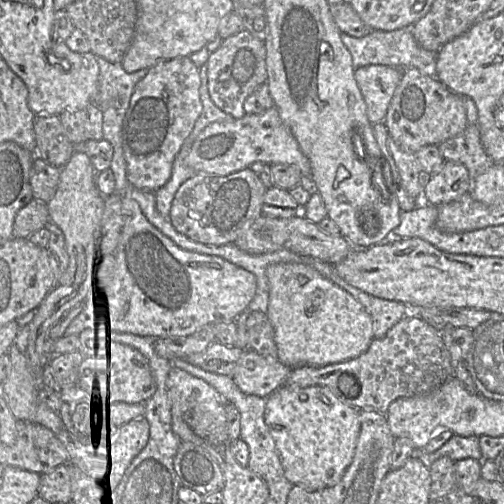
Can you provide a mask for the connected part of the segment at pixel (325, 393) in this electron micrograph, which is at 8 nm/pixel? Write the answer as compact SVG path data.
M284 384L265 402L265 423L273 437L285 477L293 485L318 491L337 485L351 464L360 433L360 411L340 401L324 386L300 387Z

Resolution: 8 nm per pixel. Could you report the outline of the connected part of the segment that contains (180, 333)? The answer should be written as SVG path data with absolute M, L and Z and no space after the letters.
M129 183L122 196L124 228L118 252L119 270L103 301L100 313L103 326L118 333L158 339L185 337L206 326L236 321L255 296L256 277L220 257L191 252L176 245L147 219L140 204L132 198L132 189Z

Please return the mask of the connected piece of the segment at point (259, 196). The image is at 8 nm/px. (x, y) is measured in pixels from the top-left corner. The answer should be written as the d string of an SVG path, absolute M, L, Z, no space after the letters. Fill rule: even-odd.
M250 168L228 176L197 173L176 192L169 218L179 233L194 242L214 246L233 244L241 231L262 215L266 190L259 175Z

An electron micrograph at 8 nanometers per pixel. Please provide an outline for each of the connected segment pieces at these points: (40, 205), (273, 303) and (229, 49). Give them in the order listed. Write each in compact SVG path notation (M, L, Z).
M32 199L17 212L13 224L13 237L29 238L49 222L47 203Z
M301 263L271 264L266 270L269 300L266 315L274 329L278 360L294 369L310 365L322 367L357 358L370 346L373 322L364 306L348 292L322 276L316 269Z
M244 30L223 40L221 46L210 53L207 61L208 89L214 104L222 111L240 119L245 116L244 102L262 84L267 83L265 41Z

